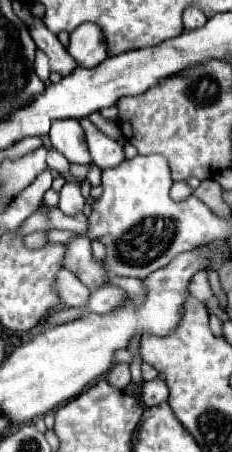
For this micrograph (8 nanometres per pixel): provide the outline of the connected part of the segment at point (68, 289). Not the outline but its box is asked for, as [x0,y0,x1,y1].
[56,270,90,316]

